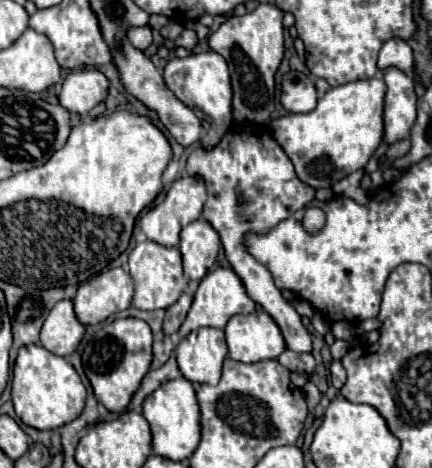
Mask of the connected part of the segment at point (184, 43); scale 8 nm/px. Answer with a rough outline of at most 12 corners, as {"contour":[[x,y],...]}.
{"contour":[[185,29],[177,39],[167,39],[165,47],[193,49],[195,33]]}

